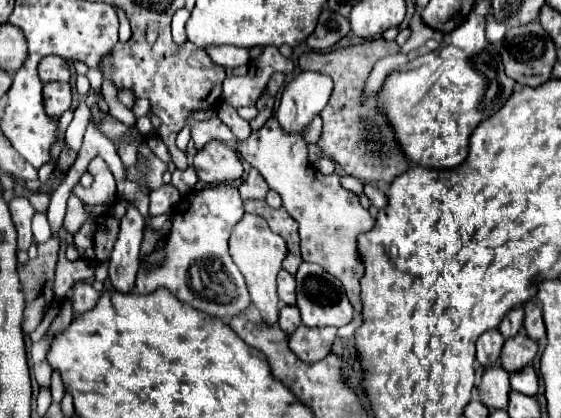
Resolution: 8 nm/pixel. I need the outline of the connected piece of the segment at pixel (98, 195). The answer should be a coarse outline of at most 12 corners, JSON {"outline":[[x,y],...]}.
{"outline":[[100,156],[90,162],[90,188],[71,193],[86,204],[114,202],[116,182]]}

